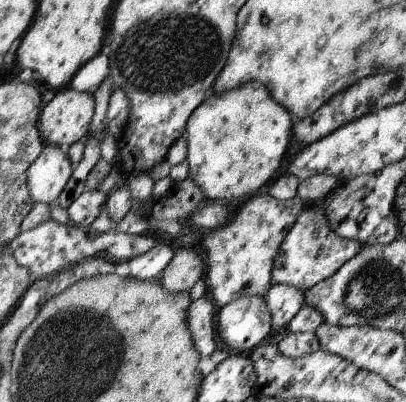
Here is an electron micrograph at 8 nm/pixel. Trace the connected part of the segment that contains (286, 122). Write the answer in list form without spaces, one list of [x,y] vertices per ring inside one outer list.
[[[261,82],[243,84],[223,94],[215,92],[190,117],[186,136],[188,177],[203,189],[206,201],[245,198],[273,181],[294,126],[289,112],[271,100]]]

